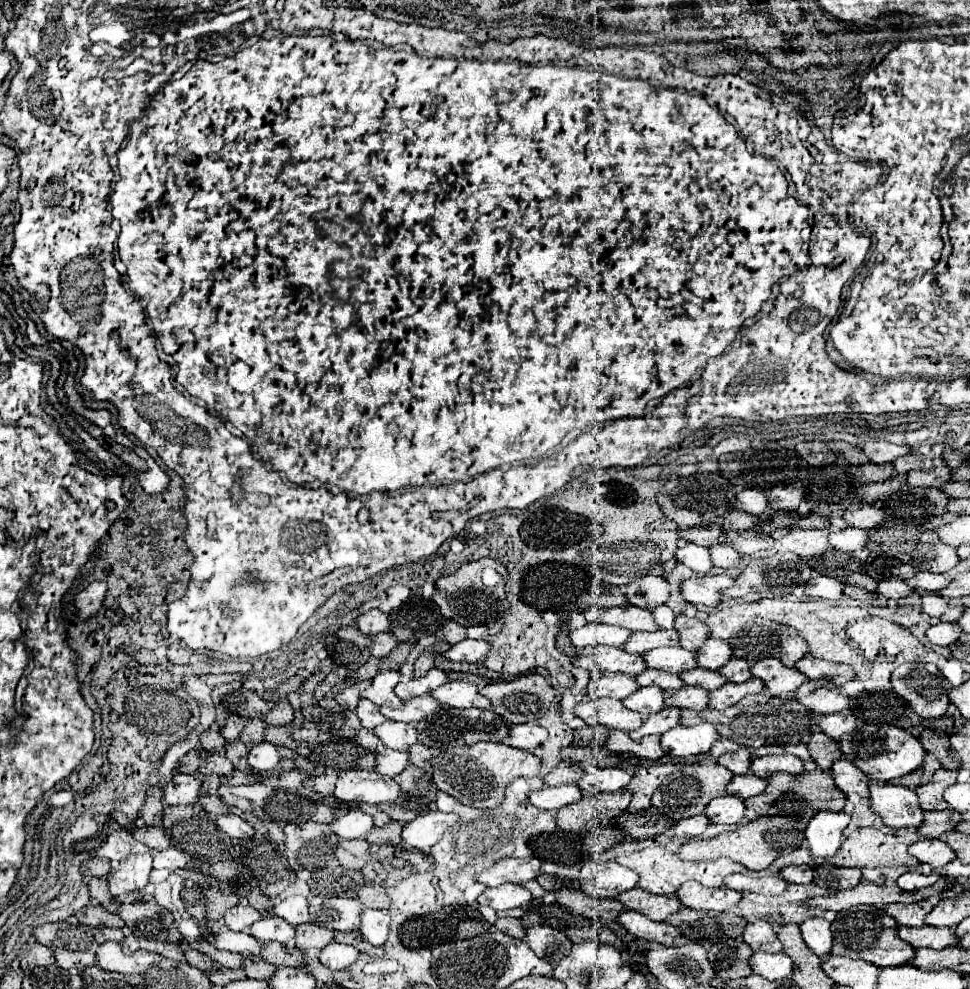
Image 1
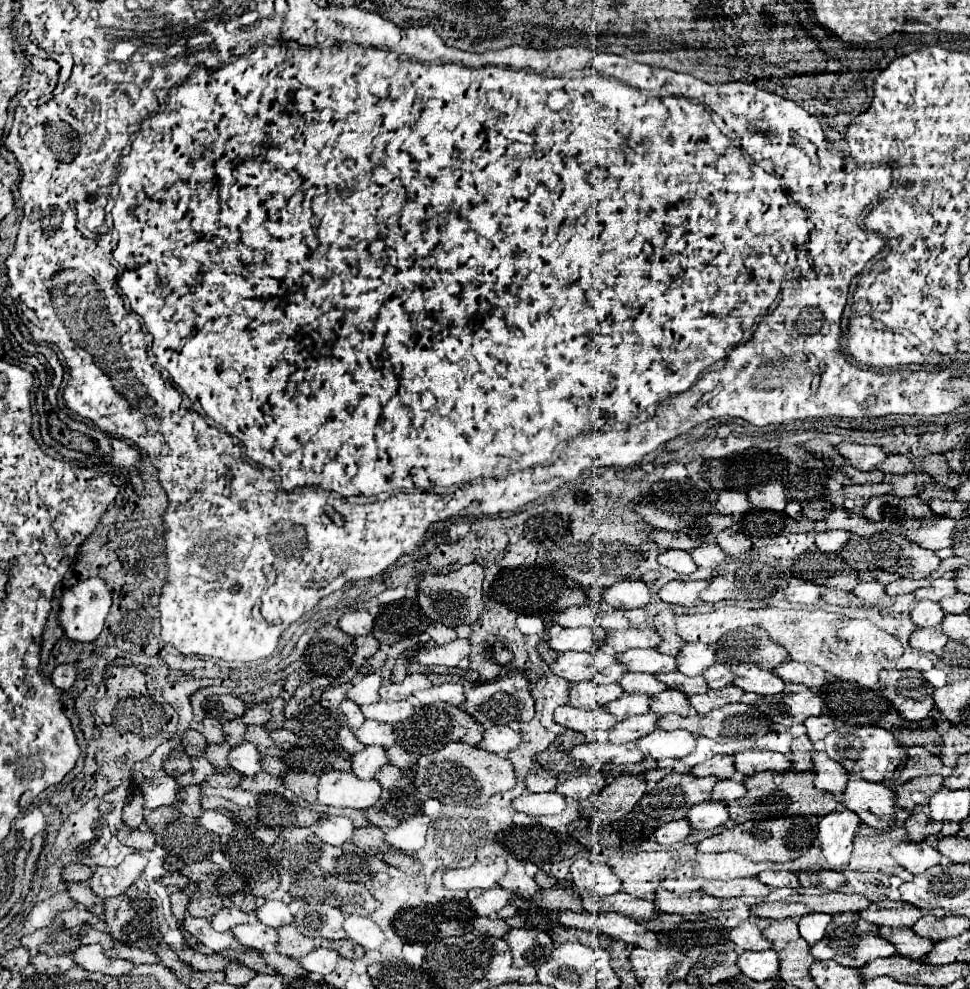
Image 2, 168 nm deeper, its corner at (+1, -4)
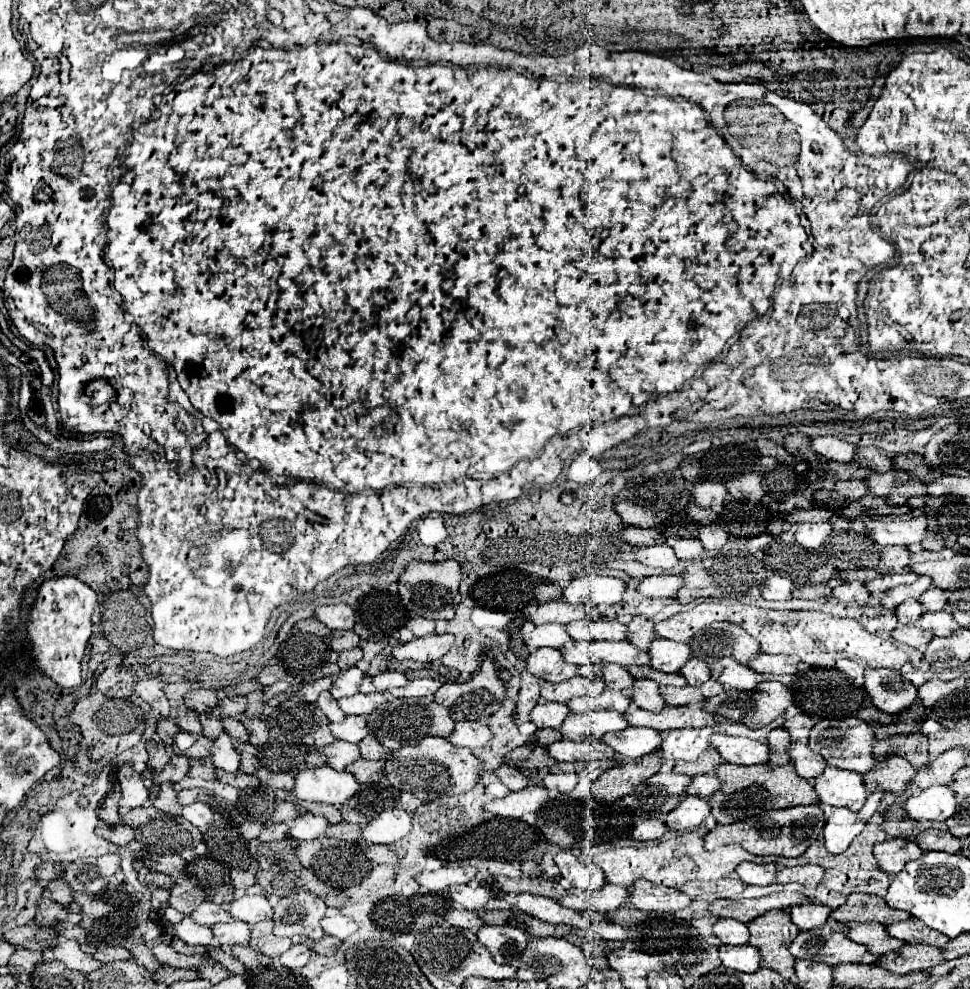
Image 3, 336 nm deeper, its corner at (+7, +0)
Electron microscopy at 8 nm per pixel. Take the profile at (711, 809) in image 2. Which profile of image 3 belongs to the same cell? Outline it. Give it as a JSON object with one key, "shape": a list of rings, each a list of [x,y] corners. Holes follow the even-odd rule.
{"shape":[[[688,795],[674,811],[666,815],[666,825],[670,829],[694,829],[704,823],[704,819],[710,815],[712,807],[702,797]]]}

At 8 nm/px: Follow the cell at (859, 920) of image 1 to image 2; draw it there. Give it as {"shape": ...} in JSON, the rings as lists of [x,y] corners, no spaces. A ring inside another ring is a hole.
{"shape":[[[842,913],[838,917],[834,917],[832,923],[828,925],[824,937],[816,945],[810,945],[810,953],[814,959],[834,959],[836,963],[840,963],[844,967],[856,967],[856,969],[860,965],[866,965],[872,959],[892,957],[894,951],[896,951],[894,945],[884,941],[878,935],[878,927],[860,919],[856,913]]]}

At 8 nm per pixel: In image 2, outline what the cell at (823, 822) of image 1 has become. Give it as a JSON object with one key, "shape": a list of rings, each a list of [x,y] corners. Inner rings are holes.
{"shape":[[[842,809],[842,811],[832,811],[822,817],[820,821],[820,847],[822,853],[832,867],[846,865],[852,853],[852,841],[860,829],[862,821],[856,817],[856,813]]]}

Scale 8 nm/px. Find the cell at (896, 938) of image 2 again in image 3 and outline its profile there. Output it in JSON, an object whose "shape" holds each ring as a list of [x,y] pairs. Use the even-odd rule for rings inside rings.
{"shape":[[[846,923],[846,925],[850,929],[848,937],[856,943],[868,945],[868,951],[876,953],[878,957],[906,945],[904,941],[890,937],[886,931],[886,925],[880,925],[880,923]]]}

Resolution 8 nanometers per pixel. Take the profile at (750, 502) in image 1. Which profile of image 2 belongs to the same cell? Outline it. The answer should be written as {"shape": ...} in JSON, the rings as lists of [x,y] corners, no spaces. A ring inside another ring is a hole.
{"shape":[[[722,491],[714,507],[722,515],[742,515],[752,509],[752,505],[748,503],[748,497],[740,491]]]}

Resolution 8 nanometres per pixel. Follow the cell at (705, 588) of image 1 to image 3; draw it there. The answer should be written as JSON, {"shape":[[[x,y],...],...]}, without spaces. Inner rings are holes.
{"shape":[[[658,575],[658,577],[646,577],[640,581],[638,591],[644,597],[676,597],[678,589],[684,585],[680,575]]]}

